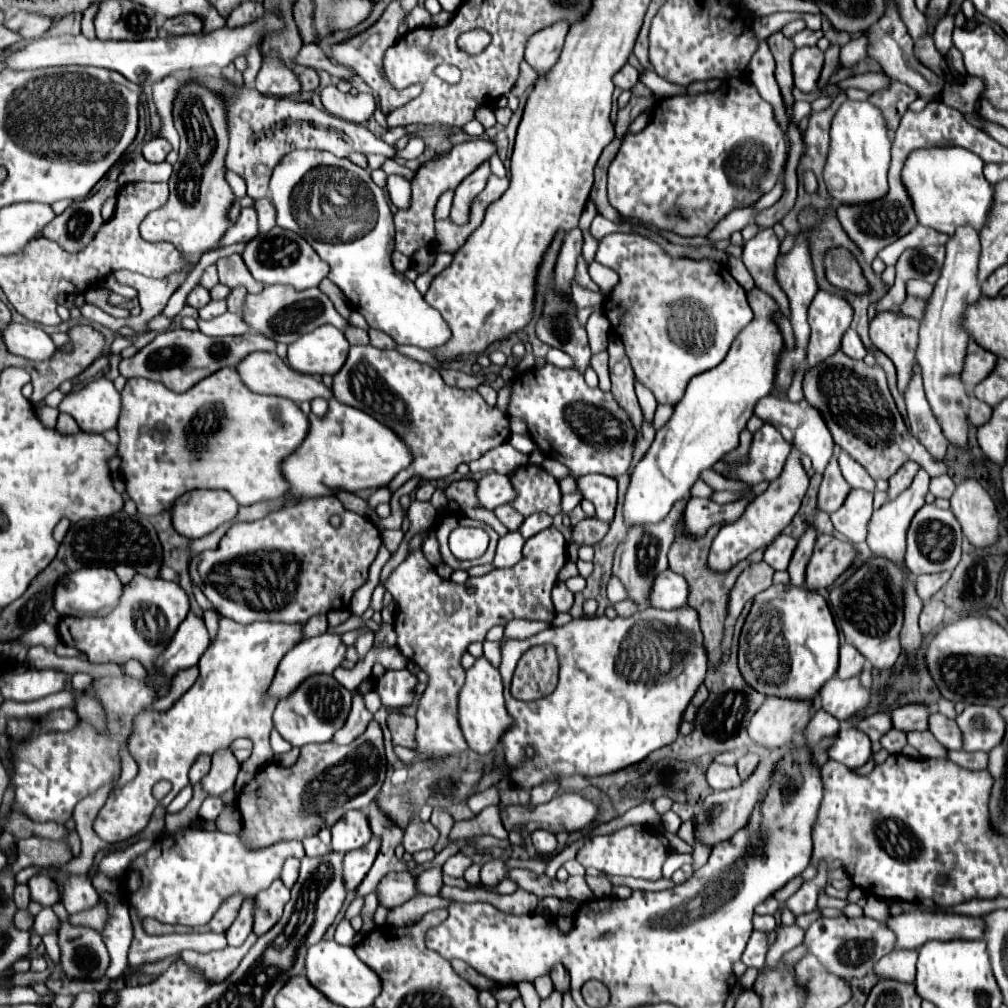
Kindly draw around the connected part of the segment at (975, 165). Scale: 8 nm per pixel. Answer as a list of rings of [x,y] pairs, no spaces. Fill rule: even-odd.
[[[961,147],[913,151],[907,157],[907,167],[903,169],[903,183],[907,183],[907,191],[911,191],[915,213],[919,215],[921,225],[955,235],[955,231],[965,225],[981,231],[989,221],[995,189],[983,177],[983,161],[971,151],[963,151]]]

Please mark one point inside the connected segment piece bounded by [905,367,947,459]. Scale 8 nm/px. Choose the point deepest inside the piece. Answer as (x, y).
(924, 425)

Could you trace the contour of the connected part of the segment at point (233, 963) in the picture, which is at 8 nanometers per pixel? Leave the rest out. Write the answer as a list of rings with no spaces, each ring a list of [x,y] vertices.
[[[251,933],[241,947],[225,947],[223,951],[211,951],[211,953],[183,951],[181,957],[191,965],[201,967],[207,979],[219,981],[219,979],[225,979],[239,965],[239,961],[243,959],[243,955],[247,955],[247,951],[253,947],[255,941],[257,941],[257,935]]]

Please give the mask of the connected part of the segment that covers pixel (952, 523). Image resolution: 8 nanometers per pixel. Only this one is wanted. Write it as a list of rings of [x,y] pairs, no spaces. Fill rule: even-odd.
[[[923,505],[907,531],[907,551],[905,551],[905,565],[911,575],[923,573],[941,573],[953,571],[961,559],[961,539],[963,531],[959,521],[951,511],[943,511],[935,505]]]

